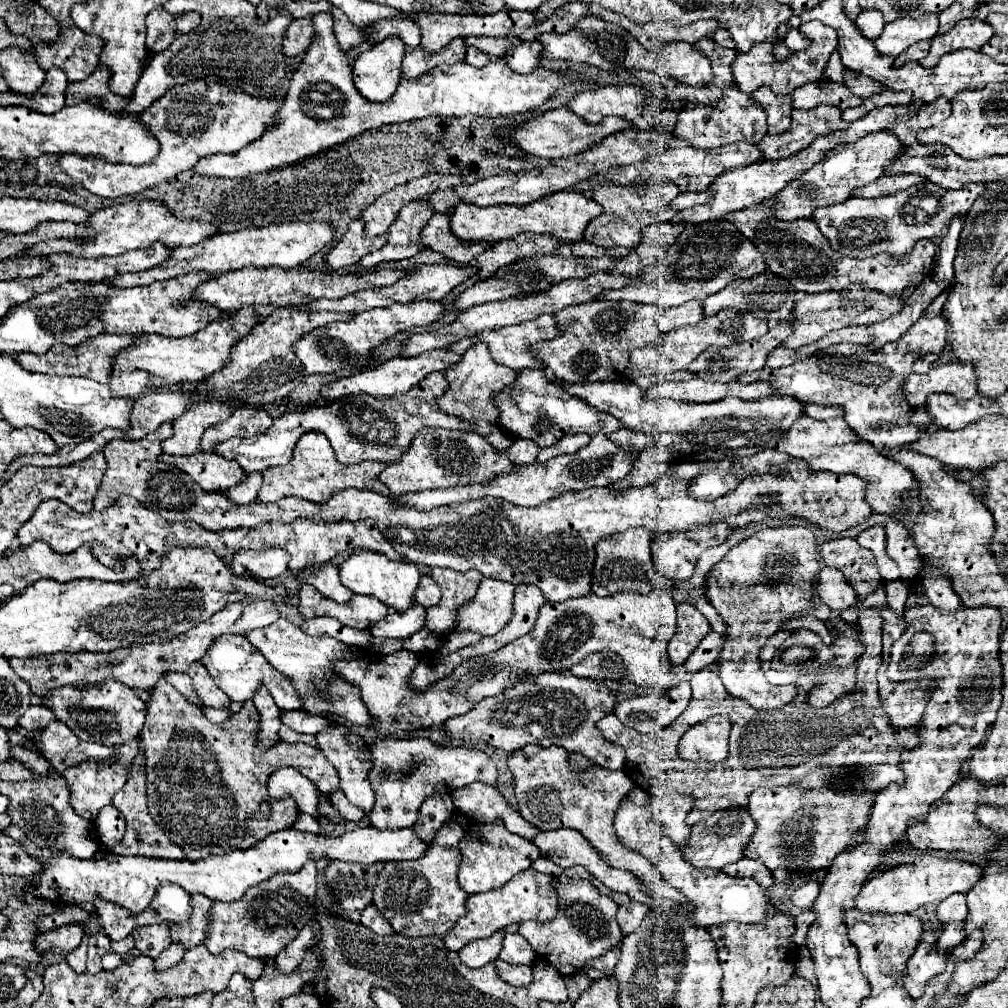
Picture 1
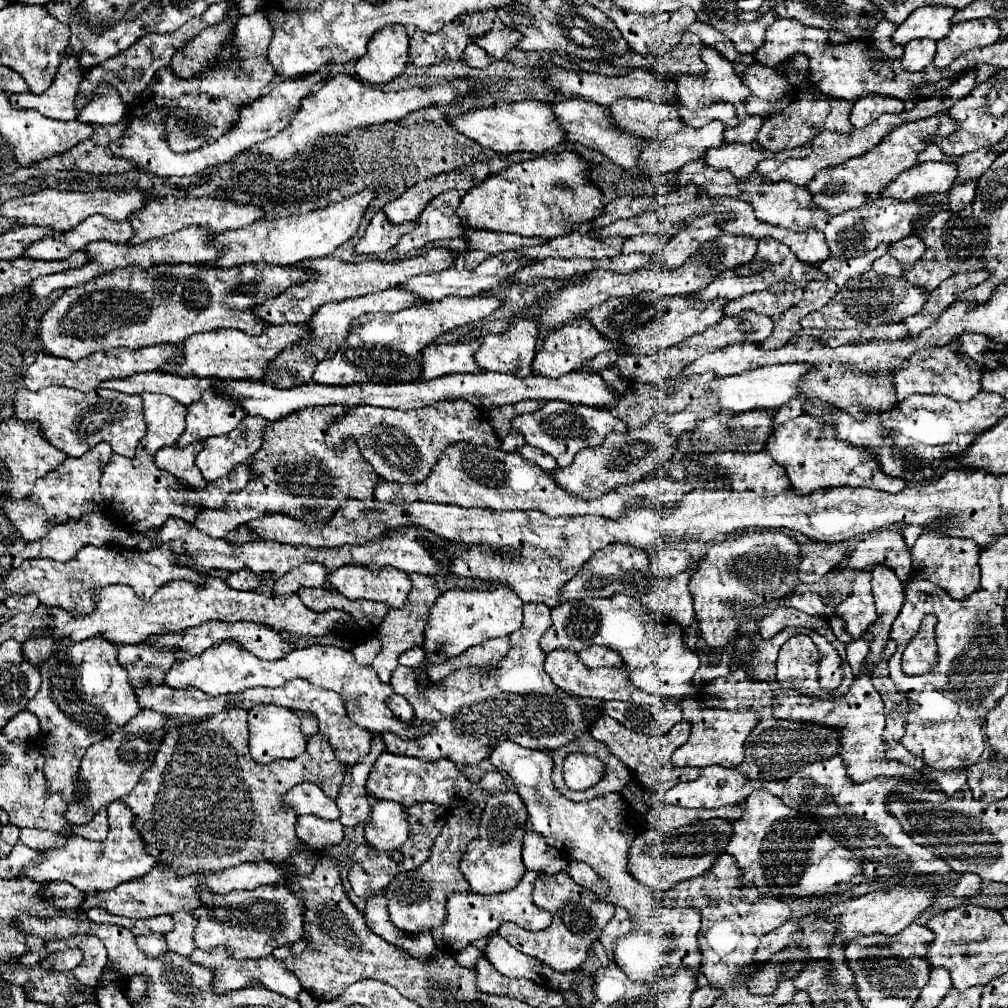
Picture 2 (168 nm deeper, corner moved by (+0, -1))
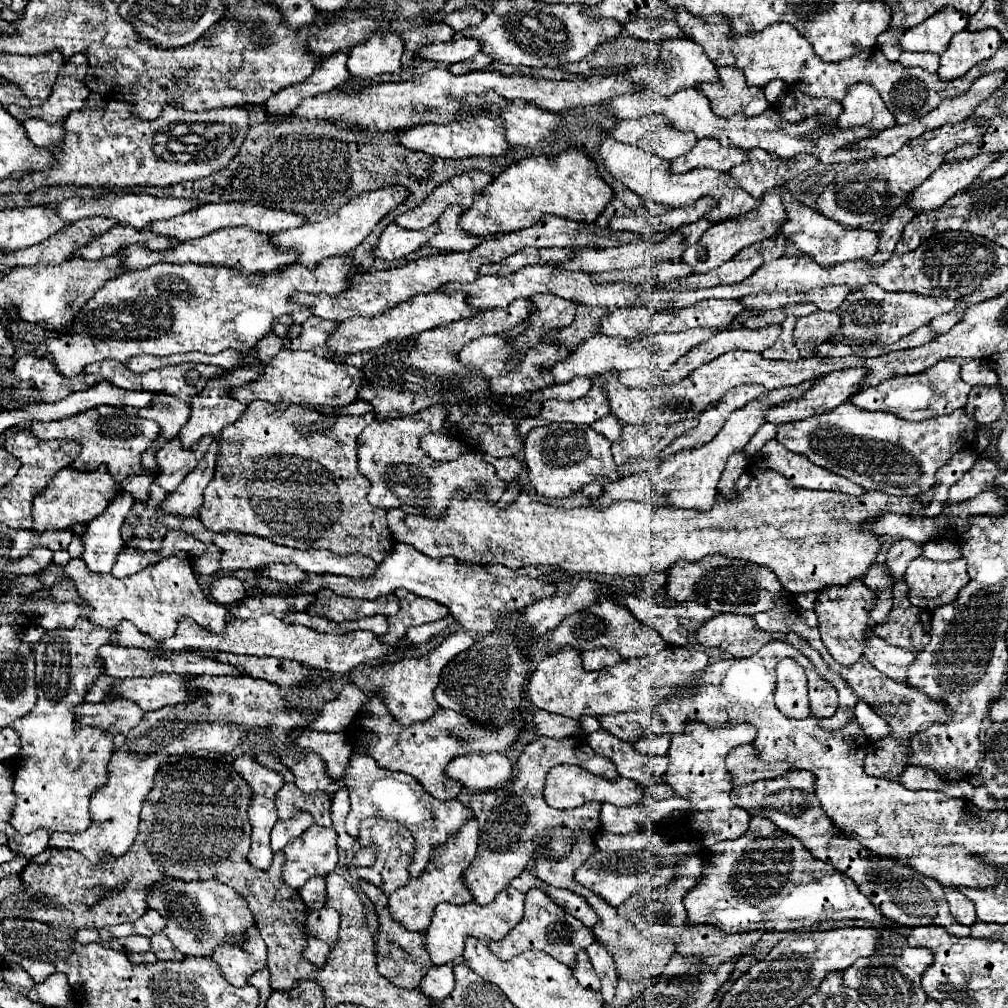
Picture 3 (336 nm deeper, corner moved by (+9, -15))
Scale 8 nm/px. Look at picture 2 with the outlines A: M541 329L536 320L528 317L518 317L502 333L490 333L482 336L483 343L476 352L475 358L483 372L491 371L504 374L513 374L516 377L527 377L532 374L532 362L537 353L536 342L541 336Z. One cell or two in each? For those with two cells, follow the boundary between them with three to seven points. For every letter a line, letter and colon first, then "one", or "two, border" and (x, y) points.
A: one

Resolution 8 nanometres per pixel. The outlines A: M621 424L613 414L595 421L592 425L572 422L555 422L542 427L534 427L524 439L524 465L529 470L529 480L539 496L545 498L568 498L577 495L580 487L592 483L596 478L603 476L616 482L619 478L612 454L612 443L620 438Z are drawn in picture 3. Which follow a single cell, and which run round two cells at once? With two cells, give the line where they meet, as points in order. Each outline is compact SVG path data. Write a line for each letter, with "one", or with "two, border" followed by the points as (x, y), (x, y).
A: two, border (591, 425), (601, 433), (611, 443)

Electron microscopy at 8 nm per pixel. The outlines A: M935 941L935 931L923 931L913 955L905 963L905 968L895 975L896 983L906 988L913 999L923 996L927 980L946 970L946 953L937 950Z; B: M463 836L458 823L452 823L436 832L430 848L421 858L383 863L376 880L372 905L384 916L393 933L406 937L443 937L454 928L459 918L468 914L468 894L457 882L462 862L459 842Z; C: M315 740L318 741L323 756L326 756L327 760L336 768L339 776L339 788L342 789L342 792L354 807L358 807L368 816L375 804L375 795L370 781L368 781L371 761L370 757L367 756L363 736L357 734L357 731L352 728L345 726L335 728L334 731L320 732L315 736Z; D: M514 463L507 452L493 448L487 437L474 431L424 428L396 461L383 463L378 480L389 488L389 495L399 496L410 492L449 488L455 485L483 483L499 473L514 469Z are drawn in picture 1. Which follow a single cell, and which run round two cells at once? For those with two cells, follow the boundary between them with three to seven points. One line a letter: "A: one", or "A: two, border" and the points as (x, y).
A: one
B: one
C: one
D: one

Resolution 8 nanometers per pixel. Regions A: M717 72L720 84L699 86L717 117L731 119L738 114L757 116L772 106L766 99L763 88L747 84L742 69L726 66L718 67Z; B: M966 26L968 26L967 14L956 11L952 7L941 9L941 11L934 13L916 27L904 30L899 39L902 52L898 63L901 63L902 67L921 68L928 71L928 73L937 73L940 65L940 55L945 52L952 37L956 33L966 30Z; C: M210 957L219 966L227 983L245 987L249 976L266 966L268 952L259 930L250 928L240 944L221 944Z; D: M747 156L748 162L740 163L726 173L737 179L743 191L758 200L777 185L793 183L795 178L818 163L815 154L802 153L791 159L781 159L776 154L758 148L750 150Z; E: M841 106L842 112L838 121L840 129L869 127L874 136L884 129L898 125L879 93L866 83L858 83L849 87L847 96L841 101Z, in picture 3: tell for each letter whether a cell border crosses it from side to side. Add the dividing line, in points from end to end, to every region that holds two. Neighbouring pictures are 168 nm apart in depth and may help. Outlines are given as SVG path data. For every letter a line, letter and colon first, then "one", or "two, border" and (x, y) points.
A: one
B: two, border (902, 52), (928, 51), (939, 56)
C: one
D: one
E: one

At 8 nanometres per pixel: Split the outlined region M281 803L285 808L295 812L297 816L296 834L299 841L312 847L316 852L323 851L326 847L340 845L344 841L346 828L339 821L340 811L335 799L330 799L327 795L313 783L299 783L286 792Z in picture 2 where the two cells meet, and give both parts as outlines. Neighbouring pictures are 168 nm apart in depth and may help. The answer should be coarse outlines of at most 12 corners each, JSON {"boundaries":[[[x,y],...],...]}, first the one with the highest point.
{"boundaries":[[[299,783],[281,803],[296,816],[339,820],[335,799],[313,783]],[[297,816],[299,841],[316,852],[340,845],[339,820]]]}

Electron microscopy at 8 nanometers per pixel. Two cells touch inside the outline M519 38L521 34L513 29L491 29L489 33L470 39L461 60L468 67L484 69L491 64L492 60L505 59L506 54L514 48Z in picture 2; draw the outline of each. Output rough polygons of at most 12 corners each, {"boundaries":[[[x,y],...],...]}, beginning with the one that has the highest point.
{"boundaries":[[[509,28],[471,38],[492,60],[505,59],[521,38]],[[471,41],[461,60],[468,67],[488,67],[492,61],[482,47]]]}

